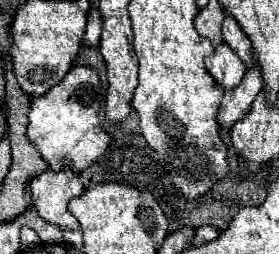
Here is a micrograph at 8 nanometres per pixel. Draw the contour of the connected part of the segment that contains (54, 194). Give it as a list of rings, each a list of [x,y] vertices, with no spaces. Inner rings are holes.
[[[67,166],[59,172],[45,170],[43,174],[31,180],[31,192],[33,192],[33,206],[37,208],[43,220],[57,224],[59,228],[71,228],[71,230],[79,228],[77,218],[71,216],[71,212],[67,210],[69,200],[83,192],[83,182],[79,174],[75,174]]]

